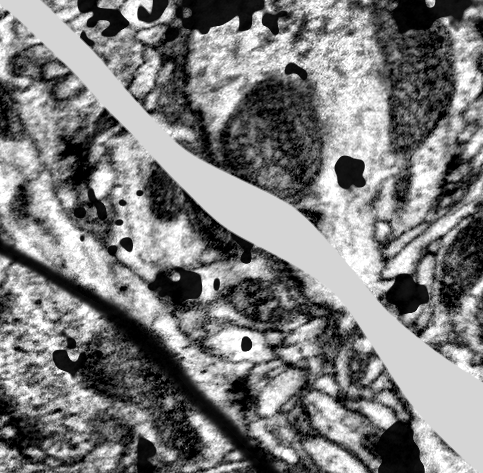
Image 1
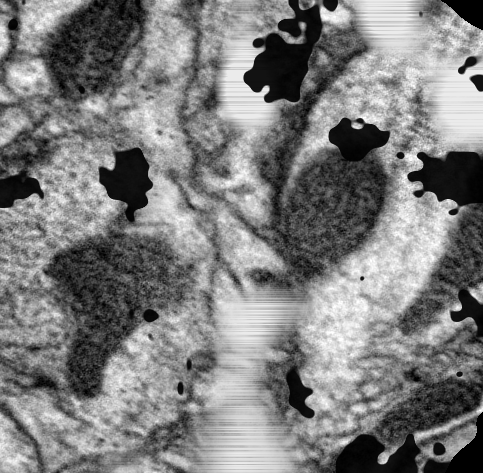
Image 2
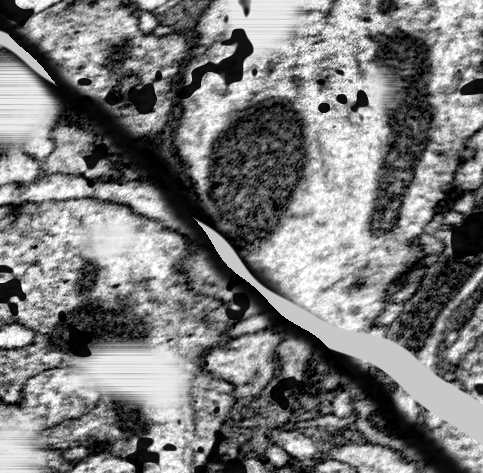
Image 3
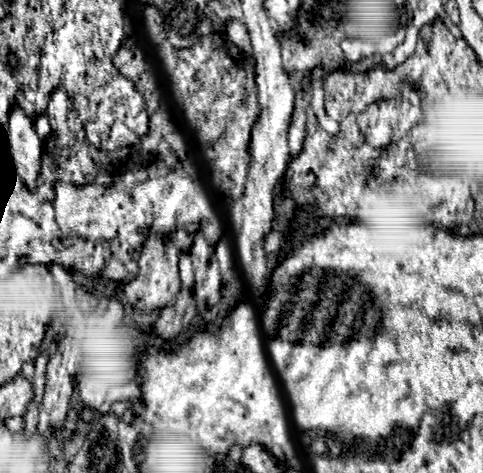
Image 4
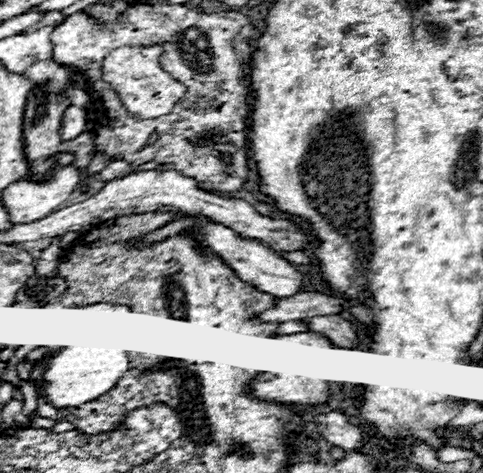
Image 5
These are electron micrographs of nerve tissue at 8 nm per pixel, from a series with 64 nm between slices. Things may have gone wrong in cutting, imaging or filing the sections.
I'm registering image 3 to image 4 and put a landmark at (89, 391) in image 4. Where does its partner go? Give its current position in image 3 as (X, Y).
(337, 438)

